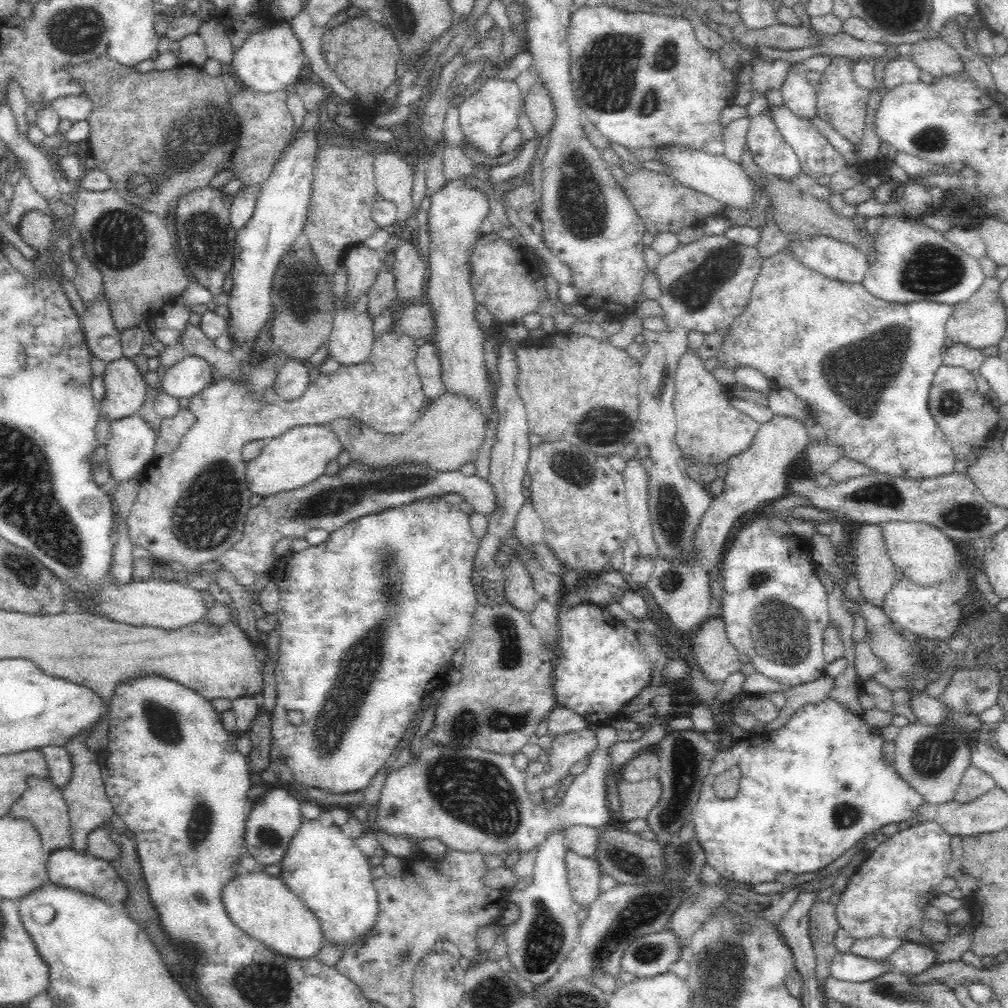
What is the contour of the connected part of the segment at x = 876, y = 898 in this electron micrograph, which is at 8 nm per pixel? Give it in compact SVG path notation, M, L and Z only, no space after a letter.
M936 821L913 823L907 830L896 832L887 841L882 842L868 858L856 864L854 874L841 894L840 902L836 906L839 925L850 930L854 938L866 935L902 935L910 926L917 926L922 917L920 910L930 904L931 898L936 895L934 889L941 878L945 877L946 861L950 860L951 837Z

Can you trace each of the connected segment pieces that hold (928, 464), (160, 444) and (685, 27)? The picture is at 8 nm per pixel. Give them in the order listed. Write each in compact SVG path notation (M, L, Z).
M780 252L764 258L761 262L759 273L756 275L745 305L727 324L728 330L726 330L726 334L720 336L717 352L713 357L716 358L720 368L724 368L724 370L736 372L736 370L743 368L751 368L769 378L780 388L794 393L800 402L808 405L813 413L813 423L822 426L827 435L826 440L842 455L859 462L867 470L891 474L904 479L940 477L955 472L956 458L949 438L932 416L929 394L935 372L943 365L942 352L945 348L944 339L947 336L944 326L947 324L947 318L952 307L953 305L928 301L886 301L866 290L861 282L846 282L828 278L824 274L806 268L786 253Z
M188 408L180 409L172 418L161 419L161 428L155 442L155 458L174 452L194 424L196 416Z
M605 4L595 7L585 5L571 13L567 39L569 42L570 87L572 87L572 95L574 95L576 105L581 109L583 117L596 124L600 133L608 140L623 145L627 149L636 147L652 149L653 146L660 146L661 143L678 142L710 155L723 155L725 147L723 144L723 127L720 120L724 109L732 104L736 95L737 82L732 71L722 68L719 52L700 45L700 42L696 39L694 28L686 16L683 14L672 14L672 16L662 14L659 16L655 13L641 11L630 13L608 7Z

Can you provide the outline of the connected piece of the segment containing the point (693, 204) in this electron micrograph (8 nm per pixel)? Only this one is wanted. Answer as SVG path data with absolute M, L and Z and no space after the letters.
M635 168L630 174L625 174L619 182L622 192L628 197L630 205L645 223L650 234L661 232L678 233L681 229L694 229L704 224L708 218L723 218L728 208L733 208L719 198L712 197L702 191L684 186L676 177L664 171L650 170L648 168Z

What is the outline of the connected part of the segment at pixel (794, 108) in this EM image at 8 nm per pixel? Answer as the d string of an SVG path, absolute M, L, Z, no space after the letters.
M792 70L781 92L784 97L783 106L793 116L806 121L816 120L817 93L802 73L796 74Z

